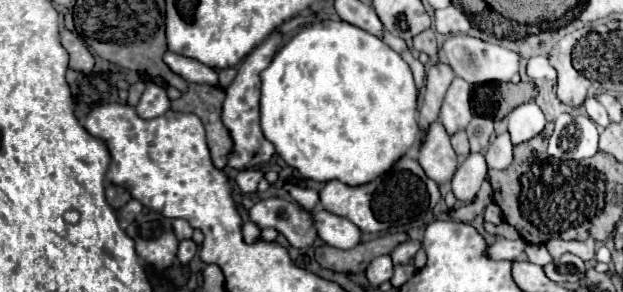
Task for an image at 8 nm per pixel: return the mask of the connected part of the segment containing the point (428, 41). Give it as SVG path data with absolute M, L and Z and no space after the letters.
M428 28L426 32L420 32L414 38L414 48L420 50L420 52L426 52L428 56L434 56L436 54L436 36L434 36L434 30Z

